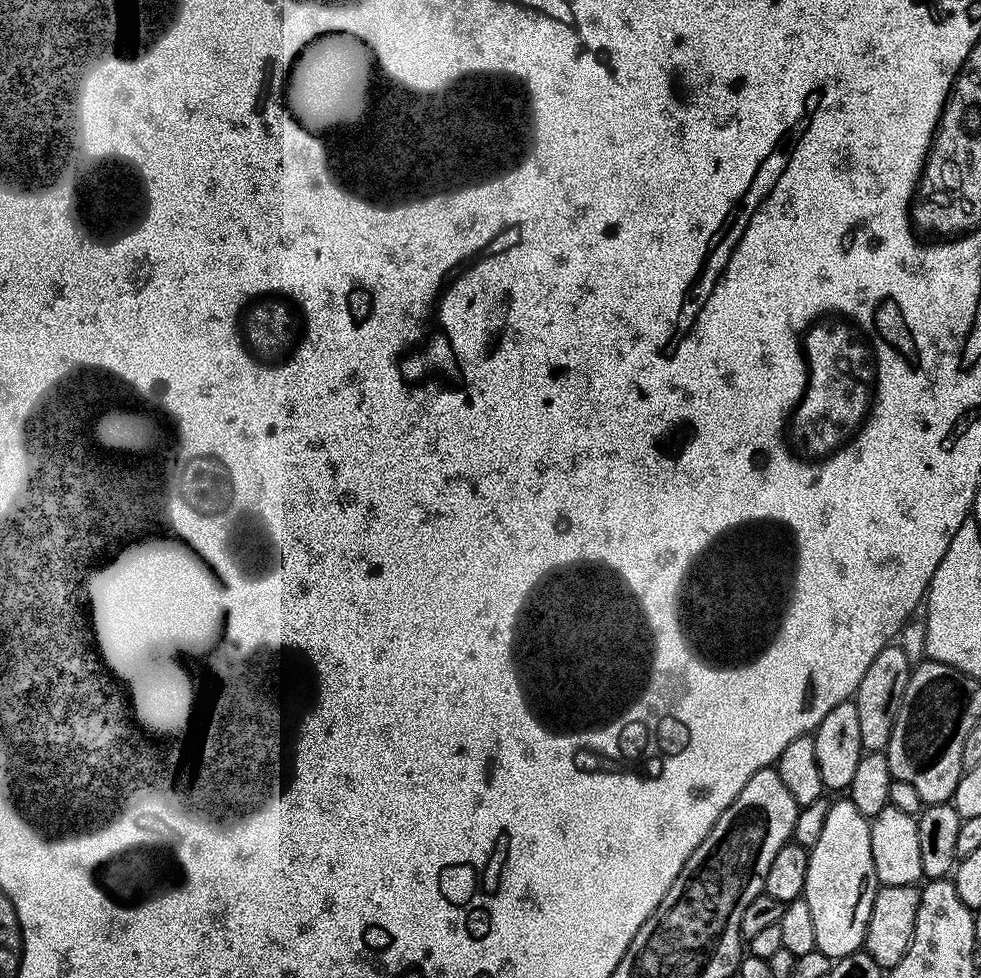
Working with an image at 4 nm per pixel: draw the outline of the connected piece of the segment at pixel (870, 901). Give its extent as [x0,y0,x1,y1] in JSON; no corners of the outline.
[802,799,881,962]

